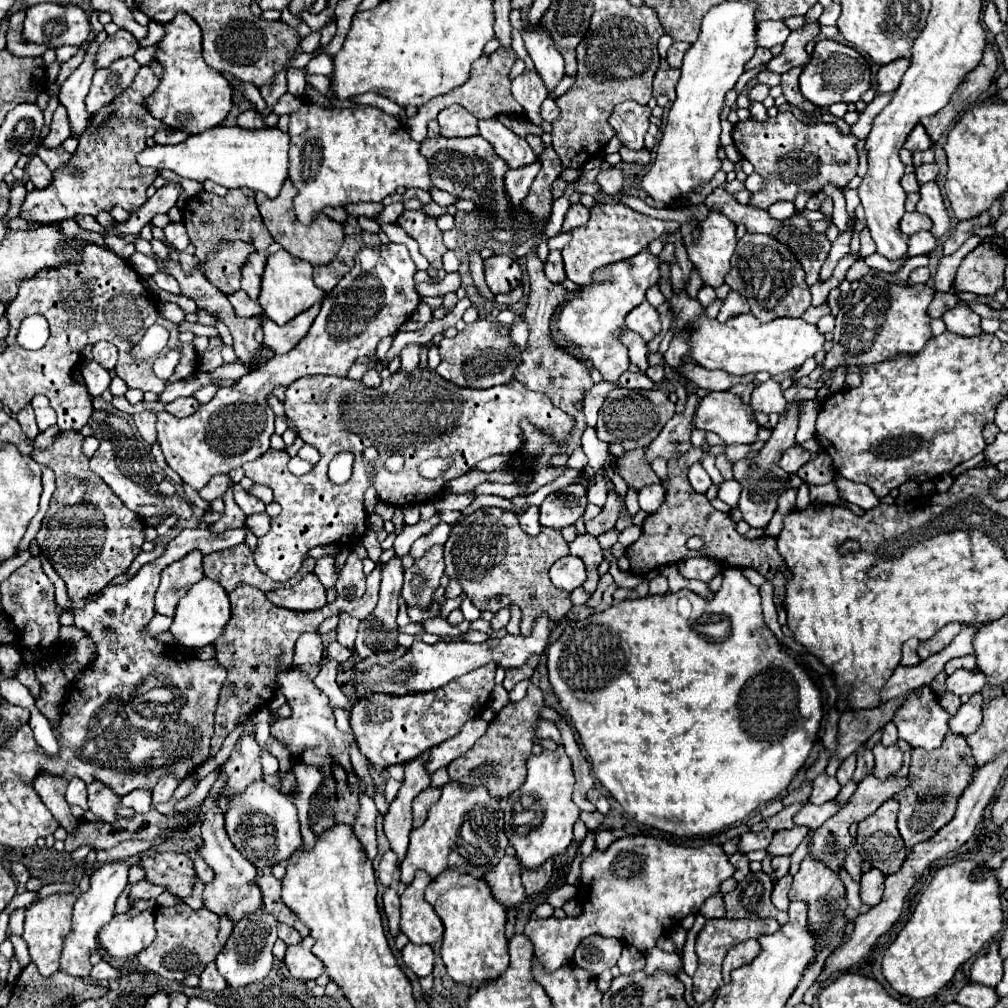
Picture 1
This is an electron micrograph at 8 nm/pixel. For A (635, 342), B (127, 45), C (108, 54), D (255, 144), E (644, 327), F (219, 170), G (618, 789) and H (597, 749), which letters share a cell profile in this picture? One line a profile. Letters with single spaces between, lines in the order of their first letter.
A
B C
D F
E
G H

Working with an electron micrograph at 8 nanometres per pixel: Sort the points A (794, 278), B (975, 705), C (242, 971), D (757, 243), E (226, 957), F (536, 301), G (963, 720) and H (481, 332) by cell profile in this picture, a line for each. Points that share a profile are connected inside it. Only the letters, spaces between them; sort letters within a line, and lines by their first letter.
A D
B G
C E
F
H

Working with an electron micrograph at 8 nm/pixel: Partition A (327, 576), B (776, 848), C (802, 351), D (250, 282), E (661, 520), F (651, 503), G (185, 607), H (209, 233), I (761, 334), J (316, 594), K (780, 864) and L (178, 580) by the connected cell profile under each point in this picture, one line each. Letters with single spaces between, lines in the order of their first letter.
A
B
C I
D
E
F
G
H
J
K
L

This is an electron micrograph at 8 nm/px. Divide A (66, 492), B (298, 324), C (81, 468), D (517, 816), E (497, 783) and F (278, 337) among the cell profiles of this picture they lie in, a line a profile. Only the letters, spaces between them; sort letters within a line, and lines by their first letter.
A C
B F
D
E

